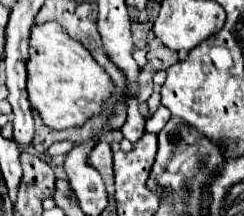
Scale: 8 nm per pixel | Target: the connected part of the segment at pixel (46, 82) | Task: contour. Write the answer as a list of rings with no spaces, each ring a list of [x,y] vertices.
[[[56,22],[32,26],[30,56],[26,60],[26,90],[32,108],[40,114],[42,122],[54,130],[82,126],[92,114],[100,114],[102,102],[112,92],[108,74],[96,64],[86,48],[80,48]]]

